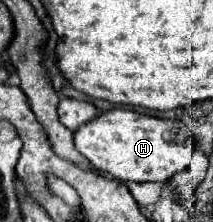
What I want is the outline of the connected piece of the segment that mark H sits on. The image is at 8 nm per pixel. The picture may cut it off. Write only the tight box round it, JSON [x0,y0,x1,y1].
[59,98,193,182]

